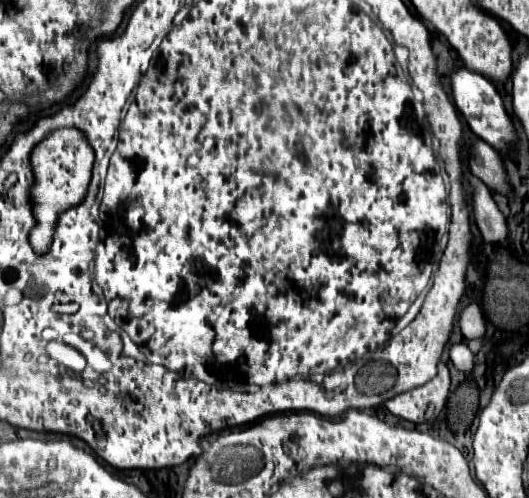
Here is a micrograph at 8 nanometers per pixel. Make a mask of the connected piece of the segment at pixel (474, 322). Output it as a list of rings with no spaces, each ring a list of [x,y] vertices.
[[[467,304],[459,314],[461,334],[469,338],[481,338],[485,334],[485,318],[479,304]]]

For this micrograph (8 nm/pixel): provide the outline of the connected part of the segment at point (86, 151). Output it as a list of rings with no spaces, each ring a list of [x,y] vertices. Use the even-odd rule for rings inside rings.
[[[57,128],[49,132],[33,148],[31,168],[33,168],[35,182],[31,184],[29,194],[31,194],[31,210],[33,210],[35,226],[29,234],[29,244],[35,254],[43,256],[49,252],[59,214],[79,206],[85,200],[89,182],[91,182],[93,160],[95,160],[93,148],[87,144],[87,138],[79,128]]]

